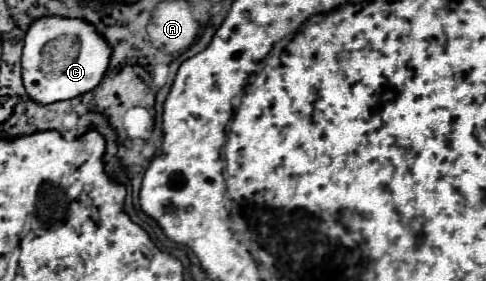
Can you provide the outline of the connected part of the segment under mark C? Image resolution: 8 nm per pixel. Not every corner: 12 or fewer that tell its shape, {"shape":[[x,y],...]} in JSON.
{"shape":[[42,17],[22,53],[42,105],[102,81],[110,45],[82,19]]}

